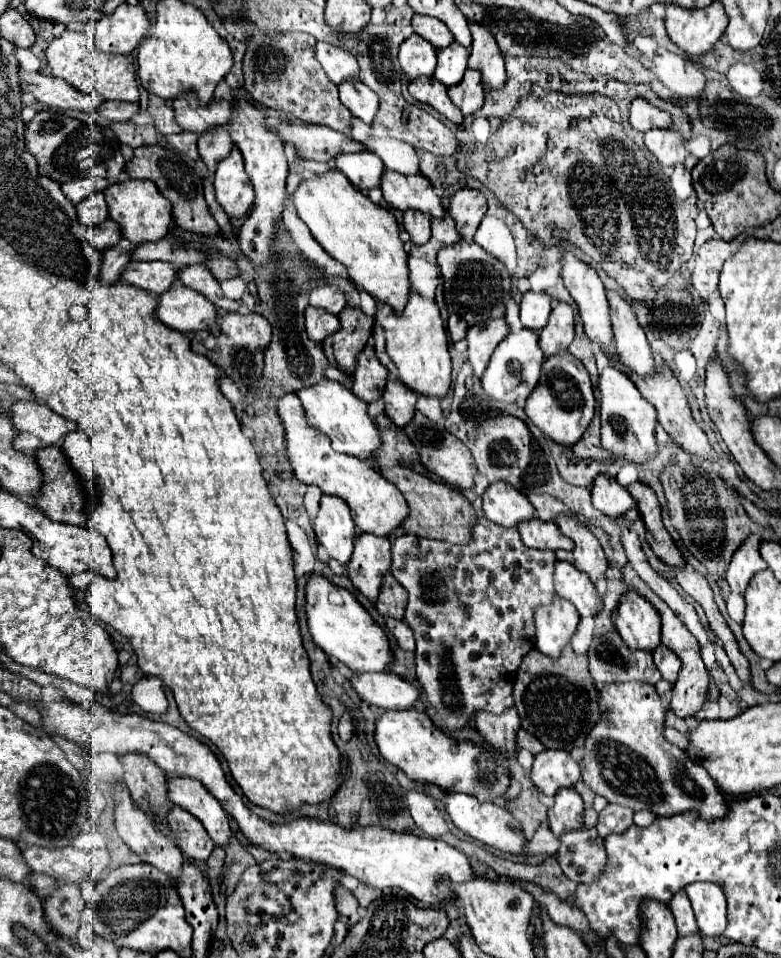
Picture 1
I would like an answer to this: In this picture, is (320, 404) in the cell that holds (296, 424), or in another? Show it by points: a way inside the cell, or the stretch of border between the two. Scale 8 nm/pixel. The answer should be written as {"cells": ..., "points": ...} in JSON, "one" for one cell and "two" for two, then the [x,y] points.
{"cells":"two","points":[[294,392],[302,402],[303,414],[307,424],[315,432],[327,435],[330,438],[332,447],[336,451],[347,454]]}

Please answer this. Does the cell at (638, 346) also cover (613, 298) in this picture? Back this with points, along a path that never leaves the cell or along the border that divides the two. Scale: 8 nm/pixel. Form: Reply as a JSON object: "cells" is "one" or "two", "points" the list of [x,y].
{"cells":"one","points":[[623,322]]}

